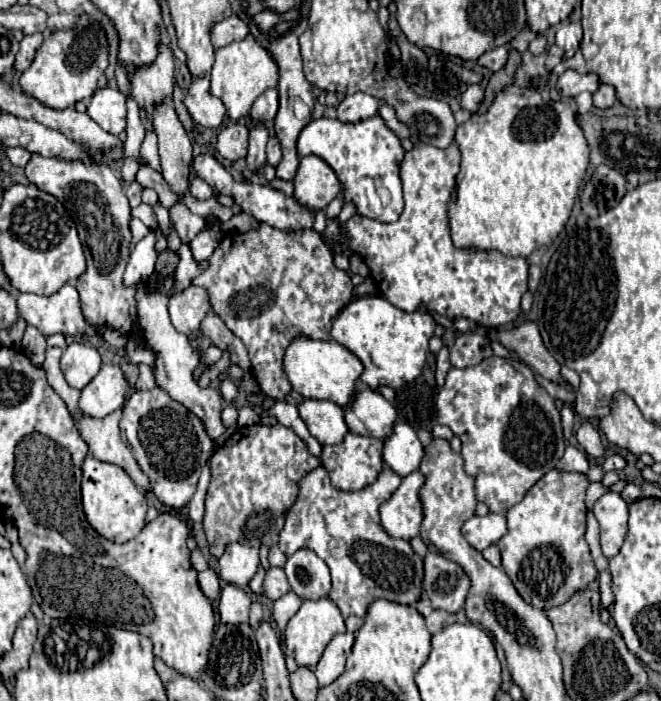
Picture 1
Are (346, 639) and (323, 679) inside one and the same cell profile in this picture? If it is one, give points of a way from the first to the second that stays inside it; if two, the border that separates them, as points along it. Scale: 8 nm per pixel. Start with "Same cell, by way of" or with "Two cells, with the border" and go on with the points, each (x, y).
Same cell, by way of (332, 658)

